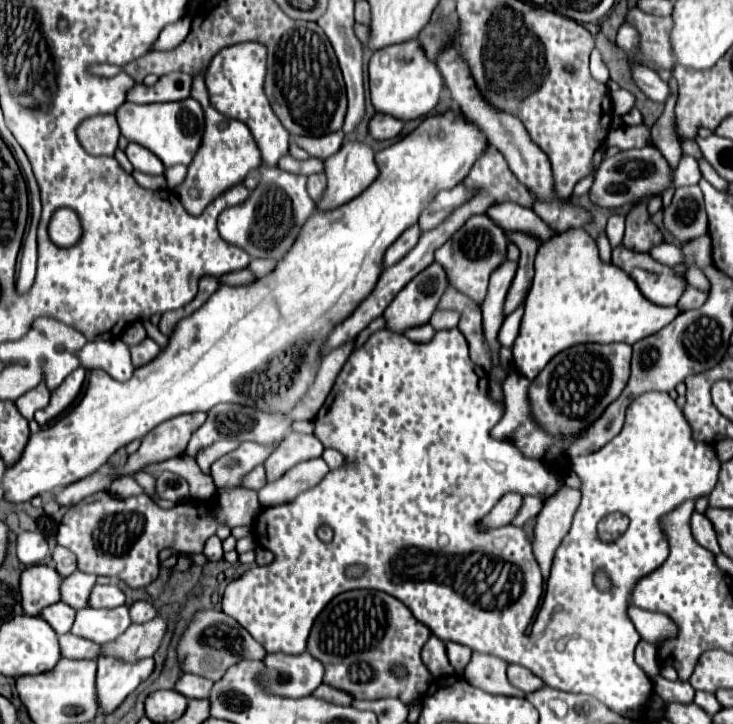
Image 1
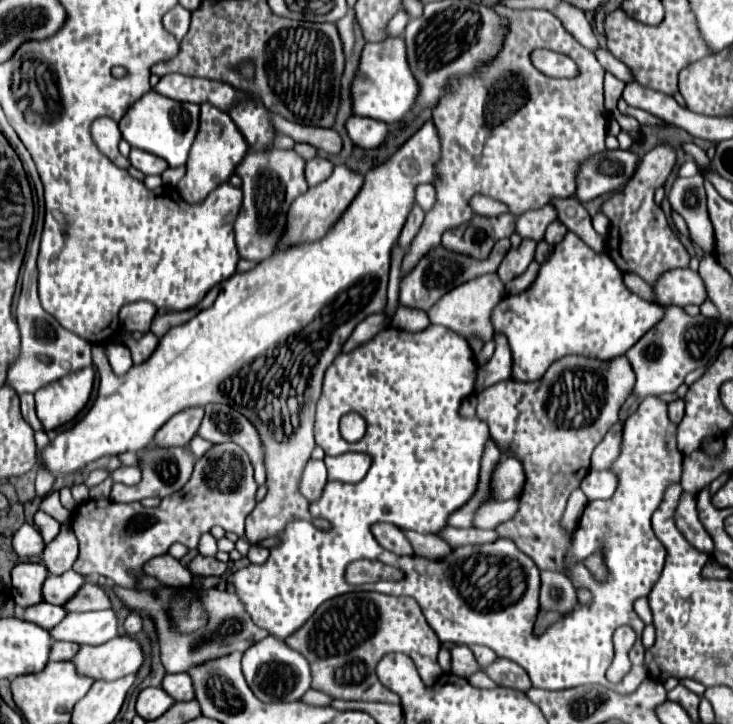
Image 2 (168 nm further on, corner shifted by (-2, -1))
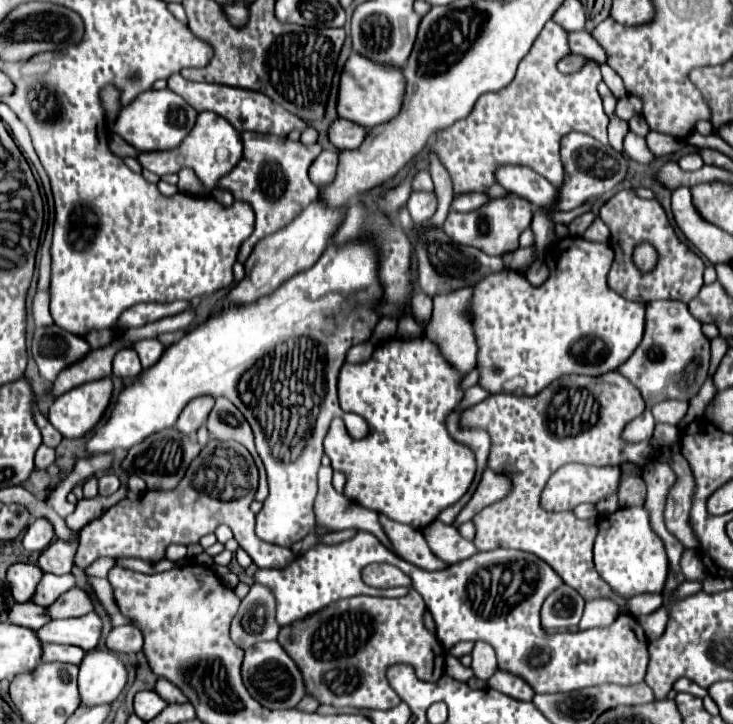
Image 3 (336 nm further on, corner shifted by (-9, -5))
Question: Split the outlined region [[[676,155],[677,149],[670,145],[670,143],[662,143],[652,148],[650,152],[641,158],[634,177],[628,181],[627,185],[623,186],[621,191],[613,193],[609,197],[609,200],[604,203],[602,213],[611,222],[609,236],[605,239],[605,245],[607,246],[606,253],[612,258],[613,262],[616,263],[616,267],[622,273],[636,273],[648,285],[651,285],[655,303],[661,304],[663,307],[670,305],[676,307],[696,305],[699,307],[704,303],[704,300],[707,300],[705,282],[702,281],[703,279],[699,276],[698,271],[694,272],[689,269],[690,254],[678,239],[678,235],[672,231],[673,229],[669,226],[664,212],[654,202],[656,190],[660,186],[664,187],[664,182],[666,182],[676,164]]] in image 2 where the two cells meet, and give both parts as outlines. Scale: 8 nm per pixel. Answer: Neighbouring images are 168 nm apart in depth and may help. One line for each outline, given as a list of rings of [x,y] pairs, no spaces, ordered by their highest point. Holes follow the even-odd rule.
[[[662,143],[652,148],[650,152],[641,158],[634,177],[628,181],[627,185],[623,186],[621,191],[613,193],[609,197],[609,200],[602,206],[602,213],[604,213],[611,222],[609,236],[605,239],[605,245],[607,246],[606,253],[612,258],[613,262],[616,263],[616,267],[619,268],[622,273],[636,273],[645,280],[648,285],[652,285],[654,280],[656,280],[658,276],[661,276],[662,272],[673,270],[673,268],[689,268],[690,254],[678,239],[678,235],[672,231],[673,229],[669,226],[664,212],[662,212],[657,203],[654,202],[656,190],[660,188],[660,186],[664,187],[664,182],[666,182],[676,164],[676,155],[677,149],[670,145],[670,143]]]
[[[673,268],[662,272],[651,285],[655,303],[666,306],[700,306],[707,300],[705,282],[689,268]]]

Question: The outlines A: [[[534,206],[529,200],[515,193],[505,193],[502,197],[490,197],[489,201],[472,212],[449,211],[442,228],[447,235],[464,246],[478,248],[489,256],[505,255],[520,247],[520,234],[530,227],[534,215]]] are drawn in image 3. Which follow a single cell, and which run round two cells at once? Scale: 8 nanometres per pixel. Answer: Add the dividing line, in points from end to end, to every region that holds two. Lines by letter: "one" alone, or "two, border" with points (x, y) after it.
A: one

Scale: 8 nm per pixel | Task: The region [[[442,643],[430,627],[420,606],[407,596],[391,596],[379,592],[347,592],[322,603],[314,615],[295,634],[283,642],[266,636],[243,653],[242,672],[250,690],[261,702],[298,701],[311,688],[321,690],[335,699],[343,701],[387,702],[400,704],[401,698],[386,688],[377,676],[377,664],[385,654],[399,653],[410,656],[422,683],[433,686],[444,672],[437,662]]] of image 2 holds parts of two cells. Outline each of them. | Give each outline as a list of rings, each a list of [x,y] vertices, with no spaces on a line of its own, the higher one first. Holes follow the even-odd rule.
[[[347,592],[322,603],[314,615],[295,634],[285,640],[290,648],[302,654],[311,666],[312,687],[335,699],[343,701],[387,702],[400,704],[401,698],[386,688],[377,676],[377,664],[385,654],[399,653],[410,656],[422,683],[433,686],[444,672],[437,662],[442,643],[434,629],[430,627],[420,606],[407,596],[391,596],[379,592]]]
[[[270,635],[243,653],[241,667],[250,690],[264,703],[298,701],[312,687],[312,670],[306,658]]]

